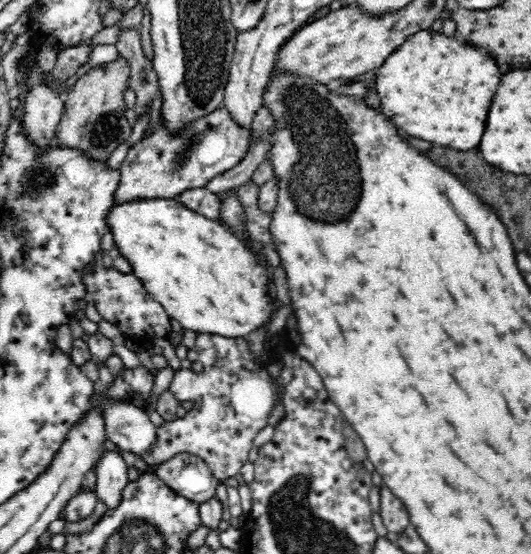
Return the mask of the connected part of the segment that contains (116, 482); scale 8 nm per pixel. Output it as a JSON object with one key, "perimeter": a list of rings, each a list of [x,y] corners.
{"perimeter":[[[120,449],[104,451],[101,461],[97,464],[96,496],[106,509],[116,509],[122,502],[124,489],[129,485],[129,467]]]}

